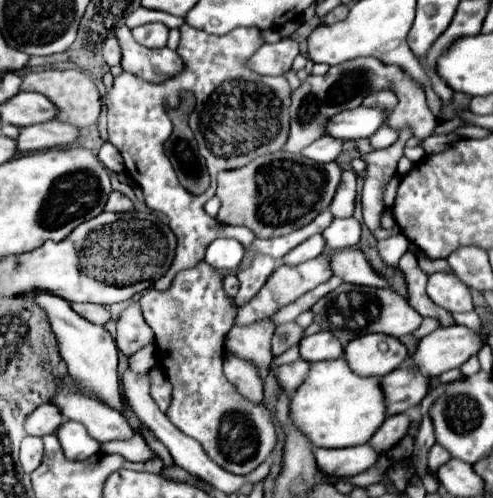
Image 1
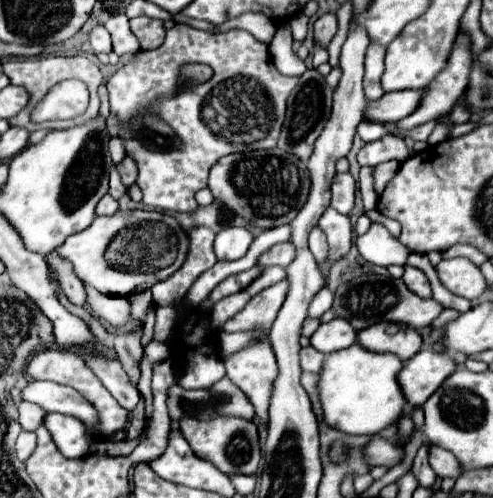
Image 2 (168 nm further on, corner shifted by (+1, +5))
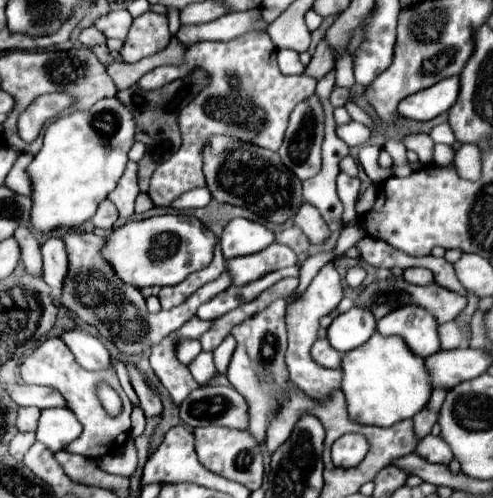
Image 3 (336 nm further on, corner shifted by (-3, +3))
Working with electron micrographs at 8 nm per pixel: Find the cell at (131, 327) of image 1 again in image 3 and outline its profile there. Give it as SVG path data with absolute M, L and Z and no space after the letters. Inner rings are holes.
M126 363L126 369L128 369L128 375L130 375L130 383L140 399L140 407L144 409L144 415L146 417L158 417L160 411L162 411L162 401L160 397L148 387L144 375L138 371L138 367L134 363Z

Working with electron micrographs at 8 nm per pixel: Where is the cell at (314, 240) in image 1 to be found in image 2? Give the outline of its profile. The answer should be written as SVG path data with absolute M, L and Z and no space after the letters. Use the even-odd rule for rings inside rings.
M278 243L258 257L258 265L262 265L262 267L270 267L270 265L288 267L292 263L292 259L294 259L294 245L292 243Z

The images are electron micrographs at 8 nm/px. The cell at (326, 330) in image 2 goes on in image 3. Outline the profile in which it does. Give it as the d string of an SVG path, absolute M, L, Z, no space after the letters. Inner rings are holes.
M352 307L350 311L338 315L328 327L328 341L340 353L352 351L364 345L376 331L376 321L368 309Z

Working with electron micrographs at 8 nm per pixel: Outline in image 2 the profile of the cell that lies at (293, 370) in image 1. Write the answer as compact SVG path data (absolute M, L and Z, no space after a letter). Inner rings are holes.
M312 345L302 347L302 351L300 351L300 365L302 365L304 371L320 373L322 371L322 363L324 363L324 353L316 351Z

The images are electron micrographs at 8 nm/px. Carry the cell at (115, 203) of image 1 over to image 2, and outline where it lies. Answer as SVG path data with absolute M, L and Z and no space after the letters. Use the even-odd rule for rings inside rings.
M104 195L96 207L96 215L114 215L116 211L118 211L118 201L110 199L110 195Z

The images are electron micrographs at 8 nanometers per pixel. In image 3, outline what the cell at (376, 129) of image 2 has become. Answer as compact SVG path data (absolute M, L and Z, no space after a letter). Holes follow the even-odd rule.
M348 123L336 129L336 135L348 145L348 147L356 147L356 145L364 145L370 139L370 129L364 127L362 123Z

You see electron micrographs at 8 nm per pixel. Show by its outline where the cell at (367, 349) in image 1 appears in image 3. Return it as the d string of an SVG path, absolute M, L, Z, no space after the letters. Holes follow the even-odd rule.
M422 307L396 309L376 323L376 331L380 335L402 337L410 351L420 357L434 355L440 349L436 327L438 325L432 315Z

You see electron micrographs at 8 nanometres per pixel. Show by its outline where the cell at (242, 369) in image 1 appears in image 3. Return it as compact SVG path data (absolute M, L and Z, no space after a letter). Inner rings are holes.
M202 385L194 389L180 405L180 419L190 427L222 425L232 429L246 429L246 399L236 393L232 385Z

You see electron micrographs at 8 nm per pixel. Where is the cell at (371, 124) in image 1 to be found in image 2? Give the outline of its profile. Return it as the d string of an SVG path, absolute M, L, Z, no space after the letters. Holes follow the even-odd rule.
M404 89L404 91L394 91L394 93L384 93L378 101L370 101L364 117L370 121L392 121L398 123L406 115L412 115L426 89Z

